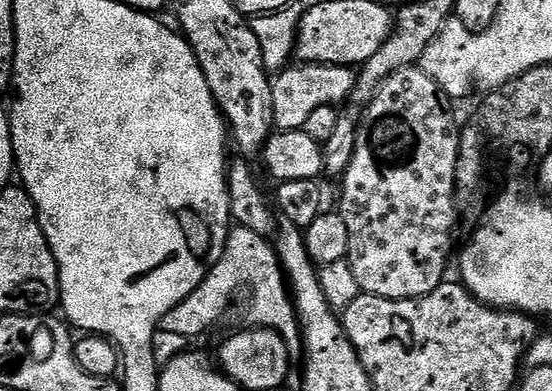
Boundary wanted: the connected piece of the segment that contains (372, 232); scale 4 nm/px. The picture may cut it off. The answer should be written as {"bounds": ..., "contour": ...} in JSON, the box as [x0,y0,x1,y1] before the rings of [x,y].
{"bounds":[340,66,460,300],"contour":[[[409,66],[407,70],[396,72],[378,89],[378,93],[369,106],[365,107],[358,131],[358,143],[356,152],[350,161],[350,167],[344,175],[346,182],[346,199],[342,202],[340,213],[344,224],[348,224],[348,236],[350,237],[350,252],[348,259],[352,272],[356,276],[361,293],[380,296],[388,300],[400,300],[401,298],[419,298],[425,294],[431,294],[438,286],[441,286],[447,277],[446,265],[450,262],[450,249],[454,246],[454,225],[458,222],[458,206],[454,203],[454,190],[458,186],[456,180],[456,162],[460,152],[460,118],[454,115],[450,95],[443,92],[440,84],[436,82],[428,71],[418,66]]]}

